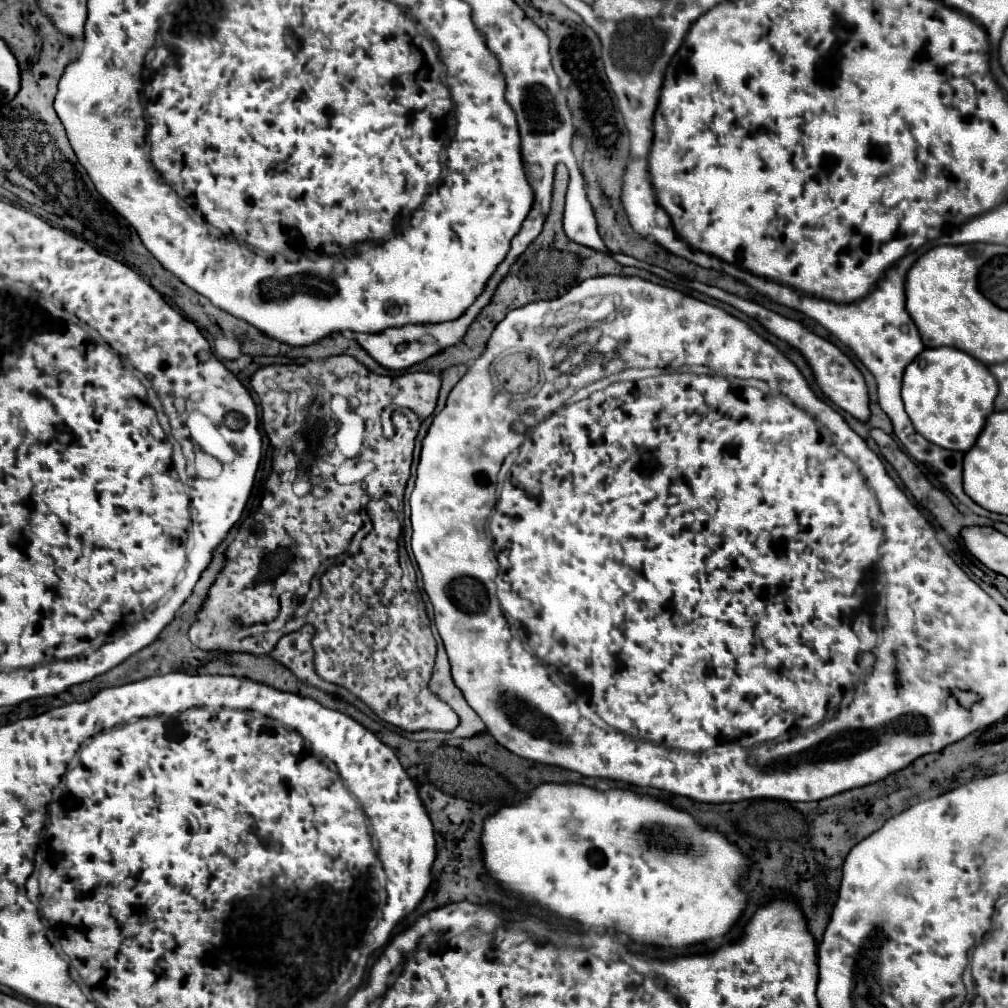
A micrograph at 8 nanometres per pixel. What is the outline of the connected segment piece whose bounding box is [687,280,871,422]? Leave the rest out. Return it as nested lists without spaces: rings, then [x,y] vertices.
[[[691,280],[687,284],[690,290],[699,291],[707,294],[707,296],[713,296],[713,298],[717,298],[717,300],[721,300],[721,302],[727,302],[727,304],[739,308],[741,312],[749,314],[751,318],[757,318],[771,334],[775,334],[777,338],[789,342],[789,344],[795,346],[797,350],[801,350],[801,354],[807,358],[809,366],[813,368],[813,374],[815,374],[815,378],[817,378],[817,384],[819,384],[821,392],[823,392],[831,402],[835,402],[841,410],[849,412],[851,416],[855,416],[855,418],[861,420],[861,422],[867,422],[867,420],[871,418],[867,382],[865,382],[861,370],[855,366],[855,362],[853,362],[845,352],[841,352],[835,344],[831,344],[829,340],[813,334],[811,330],[807,330],[807,328],[805,328],[803,324],[799,324],[797,320],[791,320],[791,318],[785,318],[785,316],[781,316],[781,314],[777,314],[777,312],[773,312],[773,310],[767,310],[767,308],[763,308],[761,304],[749,302],[749,300],[741,298],[741,296],[729,294],[729,292],[725,292],[725,290],[721,290],[721,288],[715,288],[715,286],[709,286],[696,280]]]

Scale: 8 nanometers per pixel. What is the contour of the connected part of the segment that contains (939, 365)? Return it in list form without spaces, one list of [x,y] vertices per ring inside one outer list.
[[[947,346],[927,348],[905,368],[901,394],[905,412],[921,436],[941,448],[967,452],[993,412],[997,380],[985,364],[967,352]]]

